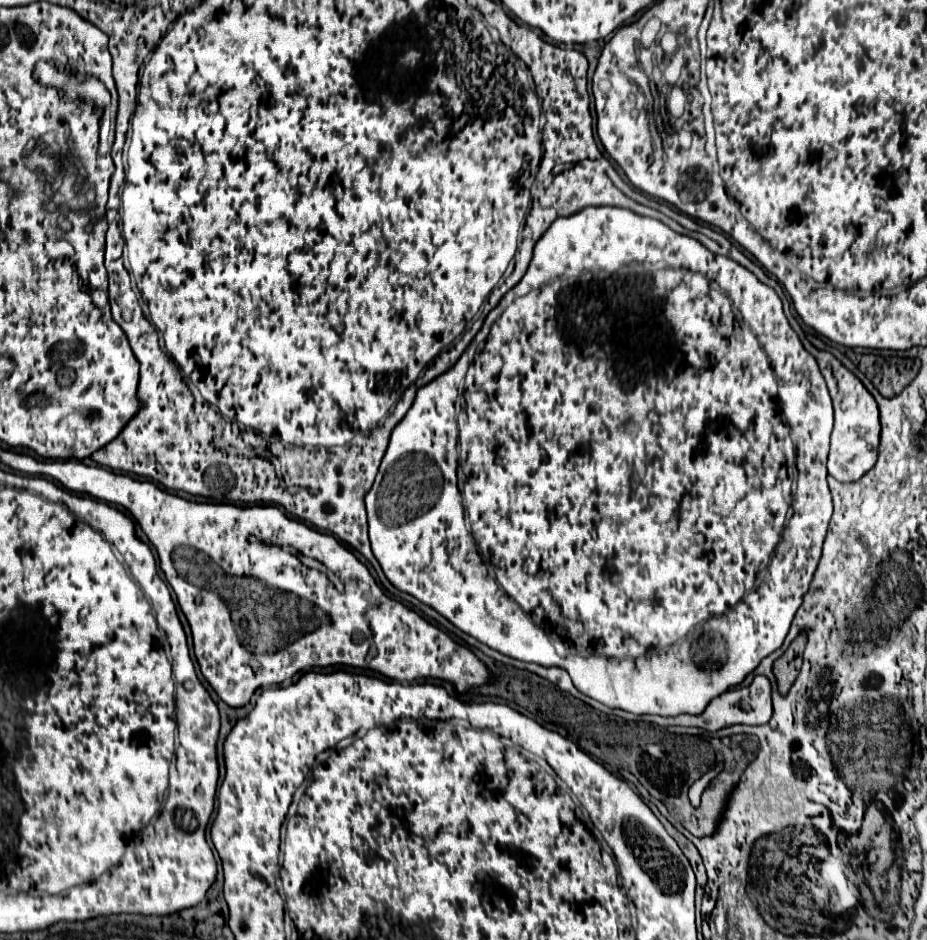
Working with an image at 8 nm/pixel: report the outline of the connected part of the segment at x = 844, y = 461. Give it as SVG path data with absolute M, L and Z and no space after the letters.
M811 350L815 356L821 374L827 382L827 388L833 398L835 408L835 428L831 434L831 452L829 452L829 474L839 482L859 480L863 472L867 472L877 460L877 446L879 446L879 410L875 398L869 390L861 384L861 380L847 370L831 352L825 350Z

